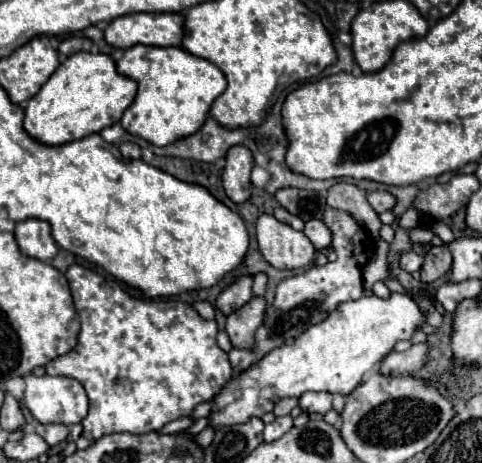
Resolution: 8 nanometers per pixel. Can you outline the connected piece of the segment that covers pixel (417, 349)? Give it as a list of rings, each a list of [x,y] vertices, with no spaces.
[[[413,344],[405,352],[391,352],[379,364],[379,372],[383,376],[403,376],[419,370],[427,360],[427,344]]]

